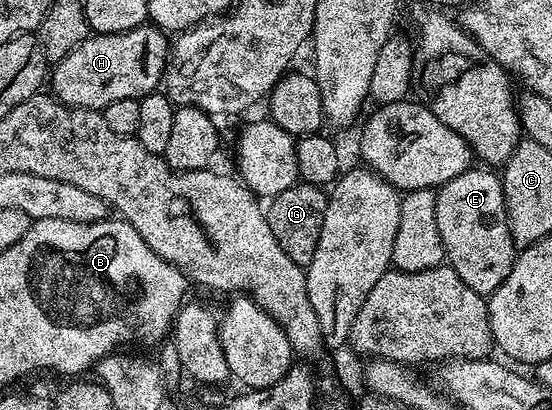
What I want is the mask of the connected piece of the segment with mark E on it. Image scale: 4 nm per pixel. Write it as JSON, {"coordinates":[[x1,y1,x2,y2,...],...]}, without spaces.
{"coordinates":[[482,170,486,171,465,171,437,188,436,229,440,229,440,241,444,241,445,262,468,289,476,289,476,293,488,297,508,277,516,248,501,178,493,170]]}

